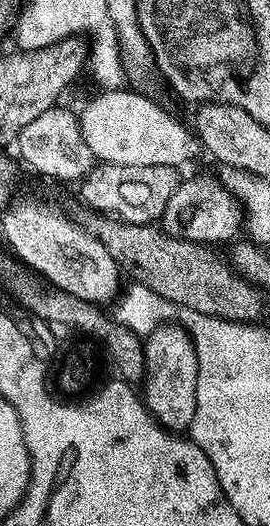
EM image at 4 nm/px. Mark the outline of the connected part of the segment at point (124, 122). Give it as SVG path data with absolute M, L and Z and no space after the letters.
M106 90L78 116L84 139L100 164L165 165L179 169L182 163L200 154L201 144L188 128L187 132L147 96L127 90Z

